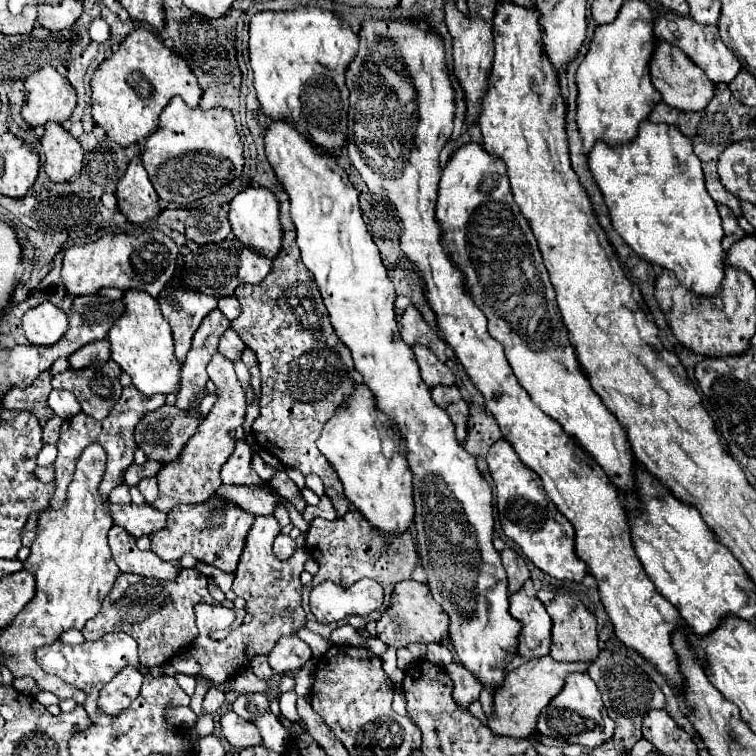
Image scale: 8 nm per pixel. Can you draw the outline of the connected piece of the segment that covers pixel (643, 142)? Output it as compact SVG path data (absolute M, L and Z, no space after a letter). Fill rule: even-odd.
M644 121L634 141L620 147L606 147L598 141L588 157L590 171L598 183L604 203L610 211L610 221L616 233L630 245L630 249L650 265L672 271L678 281L696 295L714 297L724 281L724 249L722 249L722 219L716 201L704 187L702 165L692 153L692 143L676 127L654 125Z

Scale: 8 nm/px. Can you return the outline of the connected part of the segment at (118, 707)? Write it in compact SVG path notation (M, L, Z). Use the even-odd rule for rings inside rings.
M124 667L102 691L98 707L104 713L118 715L122 709L126 709L140 693L142 675L134 667Z

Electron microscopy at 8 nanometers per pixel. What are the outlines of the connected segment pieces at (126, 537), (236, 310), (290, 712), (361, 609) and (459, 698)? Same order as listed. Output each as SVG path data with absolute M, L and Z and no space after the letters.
M114 525L110 529L110 549L116 565L124 573L136 573L154 579L176 579L178 569L154 555L152 551L140 551L136 547L136 537L126 529Z
M230 295L230 297L220 297L218 299L218 309L222 309L222 313L234 321L238 315L240 315L240 303L236 299L236 295Z
M286 691L280 695L280 711L284 717L288 717L290 721L298 721L298 713L296 713L296 691Z
M361 579L348 588L340 587L340 585L330 583L330 581L322 581L316 587L312 587L310 607L330 607L330 619L338 621L338 619L342 619L342 613L346 613L346 615L368 615L382 605L382 599L384 599L384 591L372 579Z
M452 661L450 665L446 665L446 673L454 681L452 699L460 709L468 709L474 701L478 701L482 685L462 667L462 663Z

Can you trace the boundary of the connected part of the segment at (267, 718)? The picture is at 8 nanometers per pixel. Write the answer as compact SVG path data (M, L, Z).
M244 693L232 703L232 709L254 723L262 735L262 747L282 753L290 739L290 733L282 727L278 717L268 707L268 697L262 693Z

